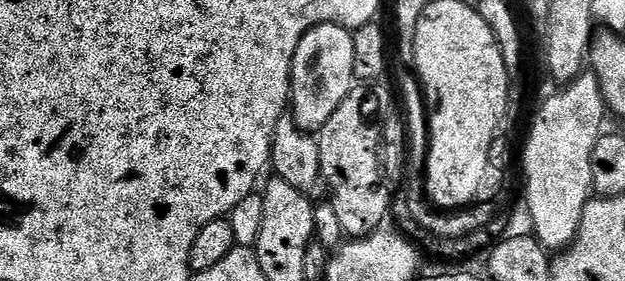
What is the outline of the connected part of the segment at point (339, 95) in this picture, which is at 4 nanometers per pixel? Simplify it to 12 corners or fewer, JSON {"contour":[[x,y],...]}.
{"contour":[[316,25],[290,68],[292,121],[314,135],[352,93],[354,34]]}

